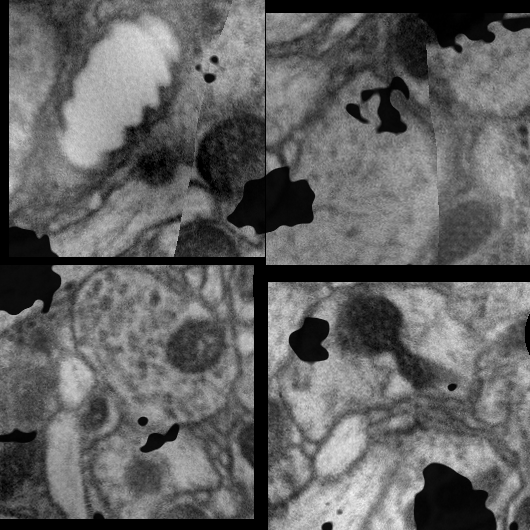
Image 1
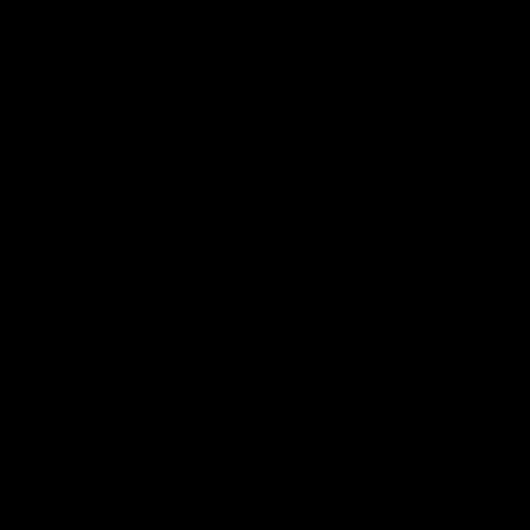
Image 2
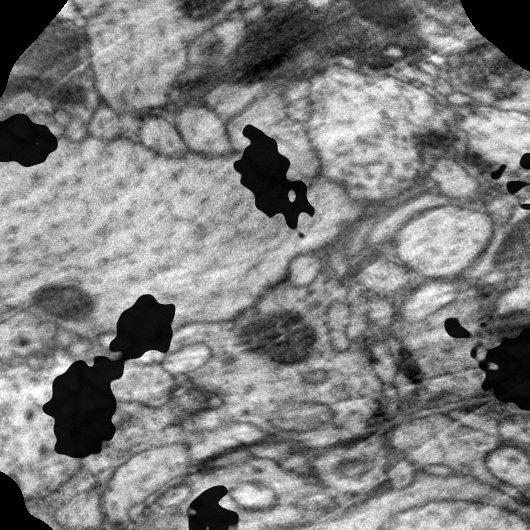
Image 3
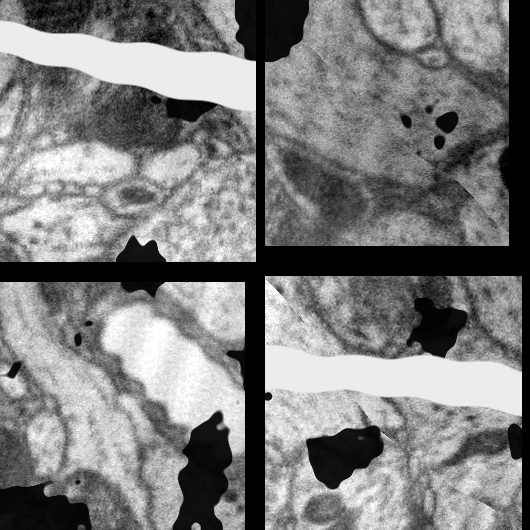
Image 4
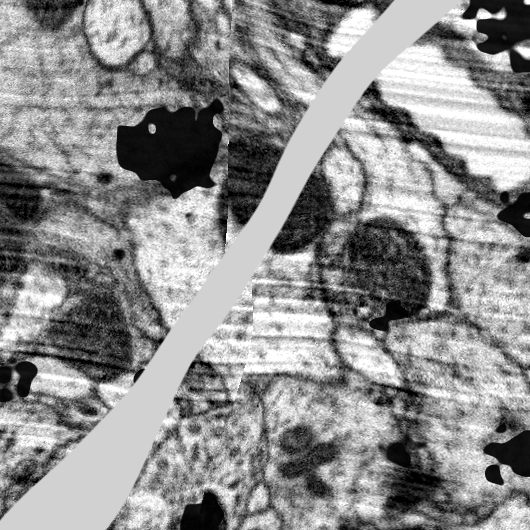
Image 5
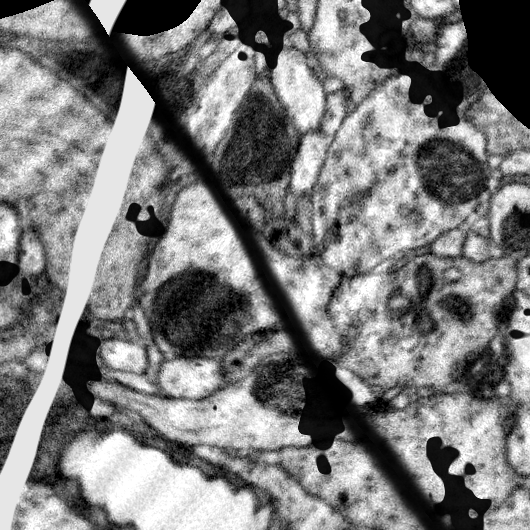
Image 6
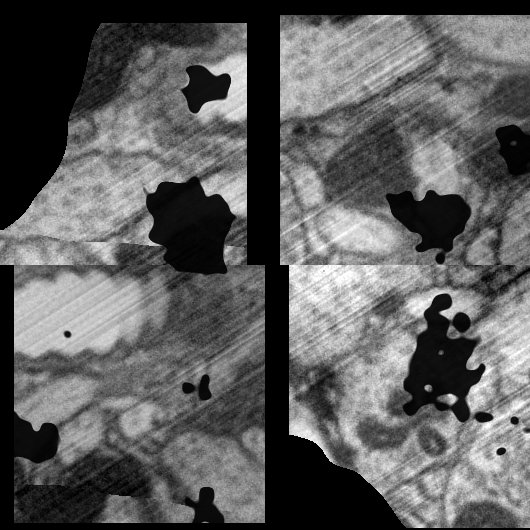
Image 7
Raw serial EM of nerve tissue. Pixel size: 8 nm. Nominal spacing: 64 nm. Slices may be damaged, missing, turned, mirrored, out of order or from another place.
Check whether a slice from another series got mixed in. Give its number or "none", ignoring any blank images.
3

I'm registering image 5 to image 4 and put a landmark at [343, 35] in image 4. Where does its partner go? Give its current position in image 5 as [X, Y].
[72, 67]

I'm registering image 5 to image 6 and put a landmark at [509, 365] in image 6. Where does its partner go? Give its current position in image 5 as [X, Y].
[422, 525]

